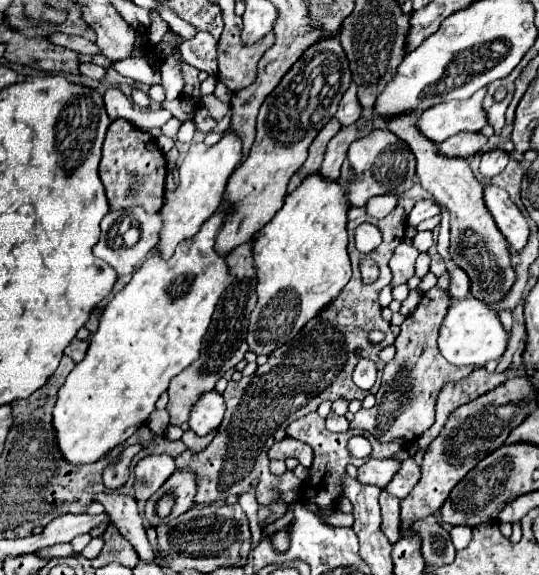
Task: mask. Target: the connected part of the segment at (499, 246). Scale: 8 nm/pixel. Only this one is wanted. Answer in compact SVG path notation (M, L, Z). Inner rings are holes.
M404 113L404 117L396 117L392 121L384 121L386 129L396 133L402 141L410 145L416 155L416 177L420 185L434 197L440 207L446 207L450 213L450 253L458 267L462 267L470 277L470 293L472 297L486 301L488 305L498 303L514 283L514 269L510 263L510 251L504 235L496 229L488 209L484 207L482 199L482 185L474 177L470 169L470 161L462 157L440 157L438 145L428 141L416 129L416 121L420 113Z

